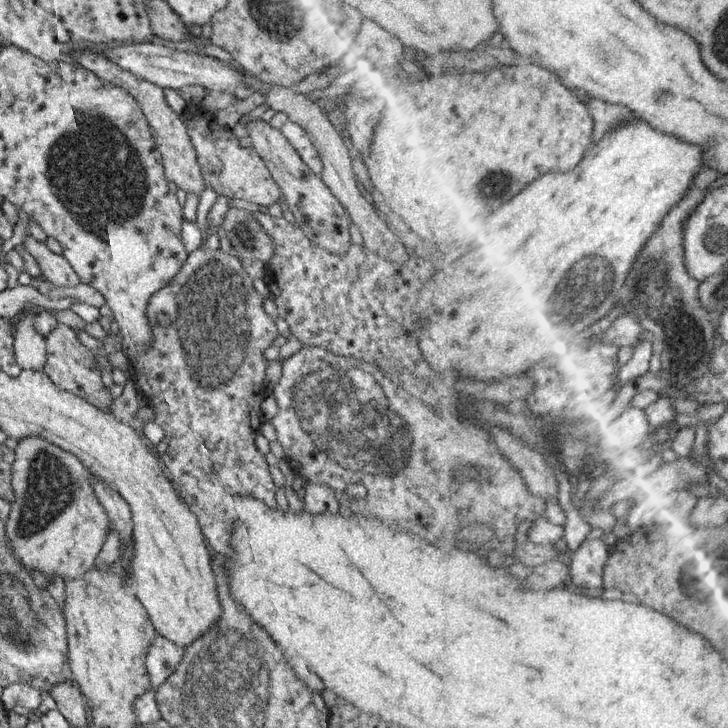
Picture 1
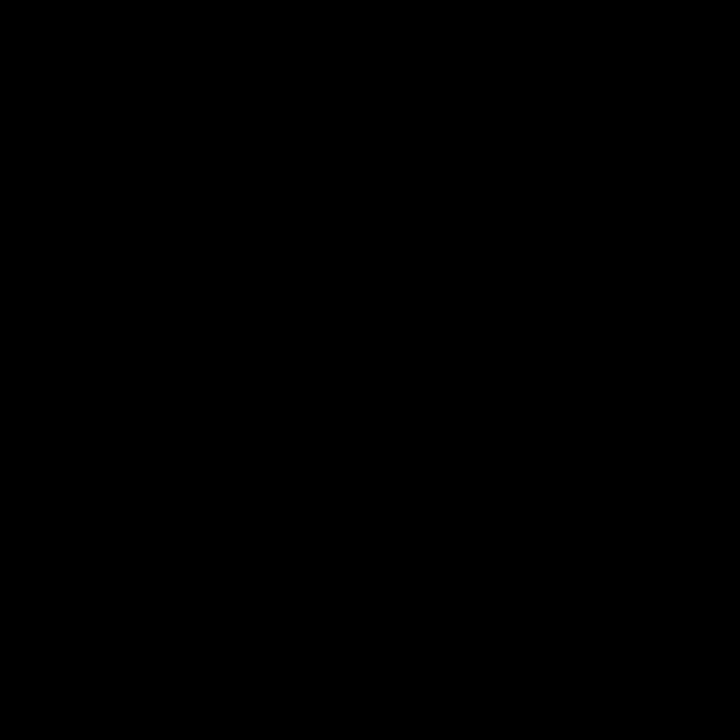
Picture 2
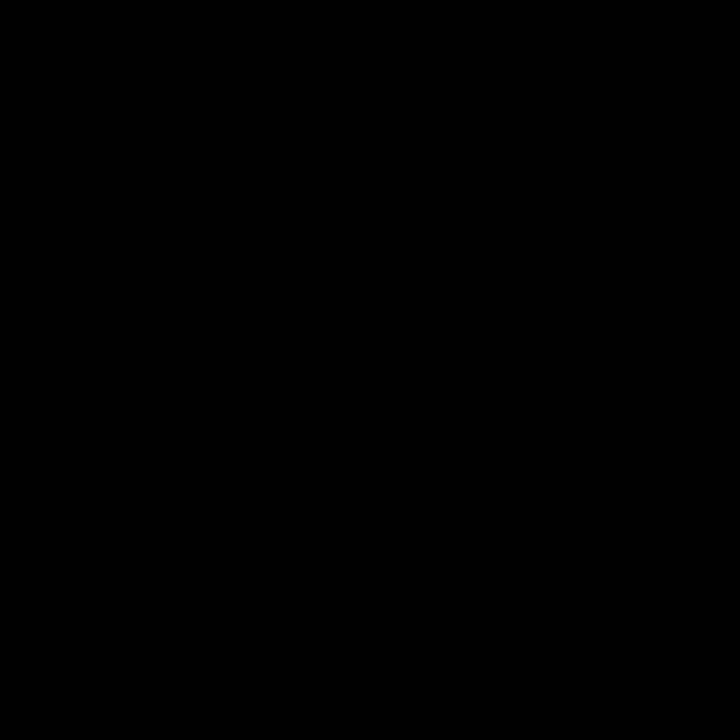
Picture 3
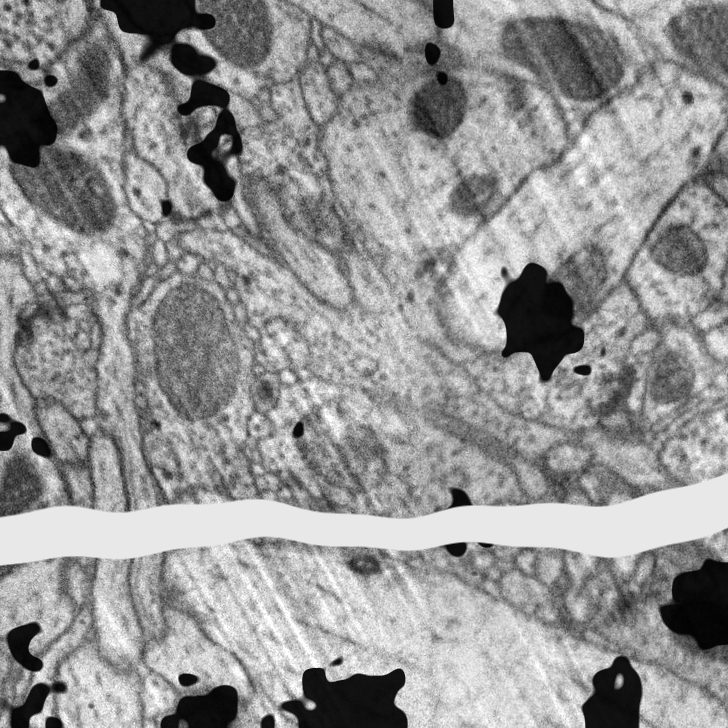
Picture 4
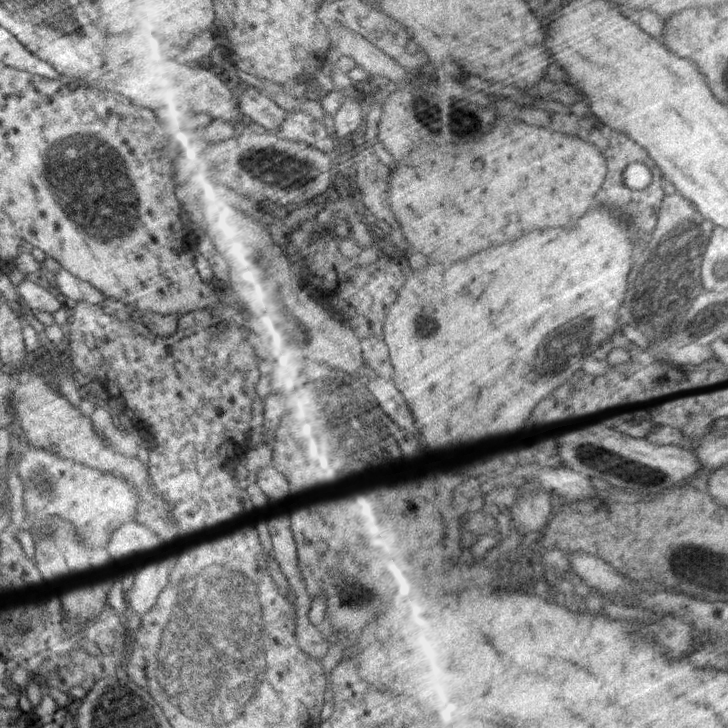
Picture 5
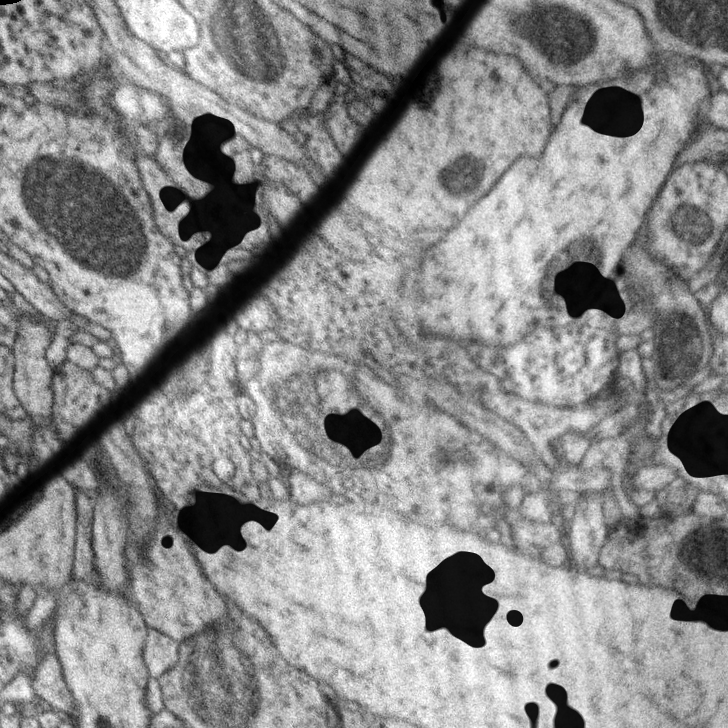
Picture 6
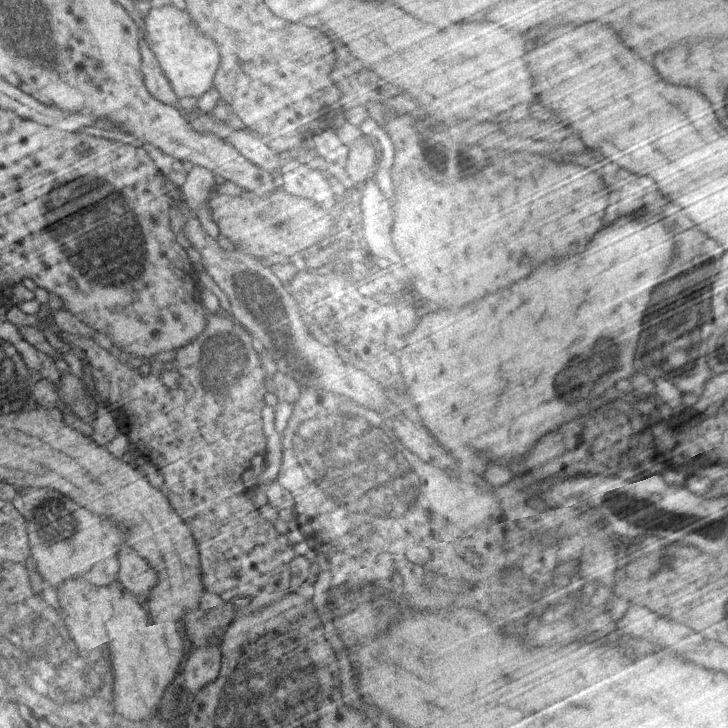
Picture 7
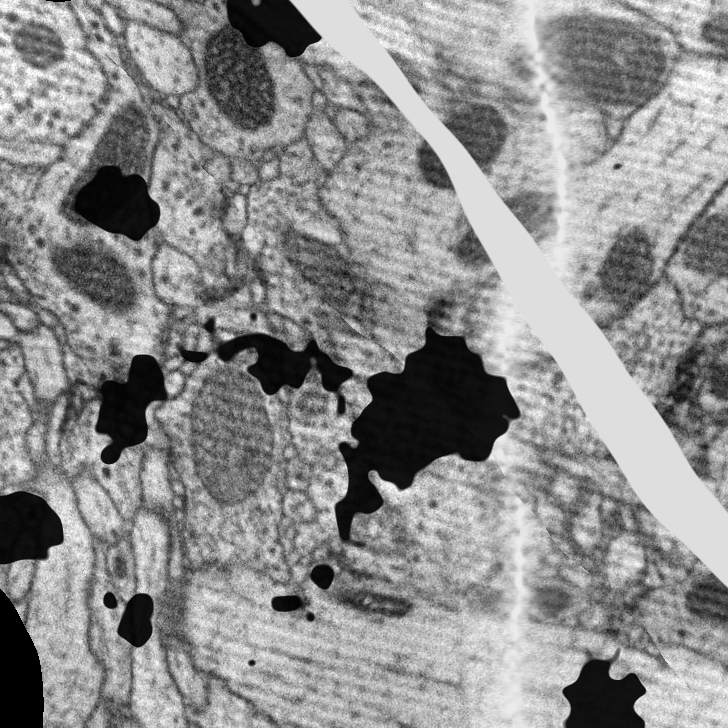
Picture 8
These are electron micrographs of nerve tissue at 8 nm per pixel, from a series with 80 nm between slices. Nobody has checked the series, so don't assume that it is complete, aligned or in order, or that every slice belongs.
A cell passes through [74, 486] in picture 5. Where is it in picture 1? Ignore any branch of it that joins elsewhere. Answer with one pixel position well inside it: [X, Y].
[55, 526]

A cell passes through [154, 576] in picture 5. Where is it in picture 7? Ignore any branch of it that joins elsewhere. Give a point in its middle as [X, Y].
[203, 666]

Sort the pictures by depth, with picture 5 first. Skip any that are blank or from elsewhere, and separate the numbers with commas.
5, 7, 1, 6, 4, 8

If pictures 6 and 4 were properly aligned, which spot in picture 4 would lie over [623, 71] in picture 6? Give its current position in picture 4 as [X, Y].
[638, 101]

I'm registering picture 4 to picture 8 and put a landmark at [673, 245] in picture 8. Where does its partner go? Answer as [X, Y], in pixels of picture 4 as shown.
[627, 248]

